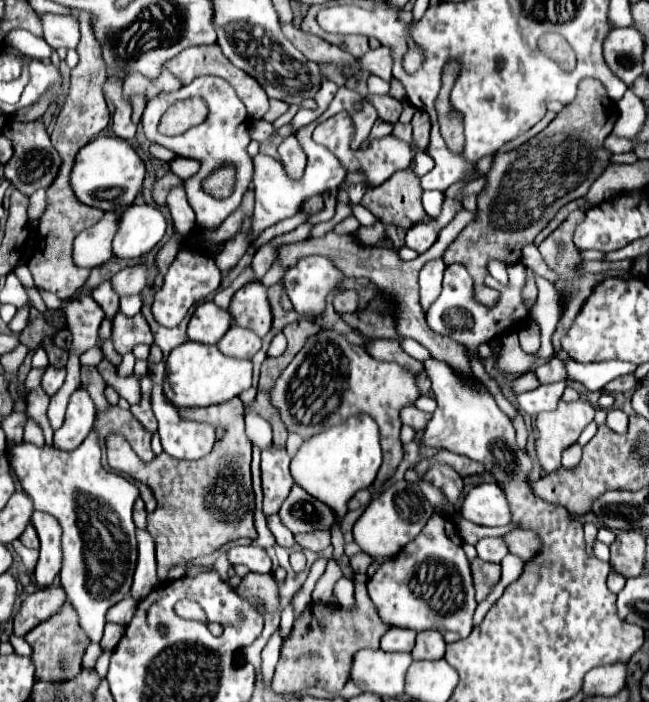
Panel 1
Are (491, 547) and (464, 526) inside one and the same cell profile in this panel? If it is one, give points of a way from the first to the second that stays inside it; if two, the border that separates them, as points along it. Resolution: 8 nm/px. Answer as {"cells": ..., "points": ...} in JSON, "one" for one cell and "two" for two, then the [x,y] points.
{"cells":"two","points":[[475,547],[475,544],[477,544],[477,542],[481,540],[481,538],[495,537]]}

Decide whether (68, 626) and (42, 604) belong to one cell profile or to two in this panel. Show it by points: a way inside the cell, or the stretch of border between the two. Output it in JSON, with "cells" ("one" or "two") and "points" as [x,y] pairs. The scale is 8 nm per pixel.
{"cells":"two","points":[[24,637],[33,628],[41,625],[41,622],[45,622],[45,620],[58,614],[67,602]]}

